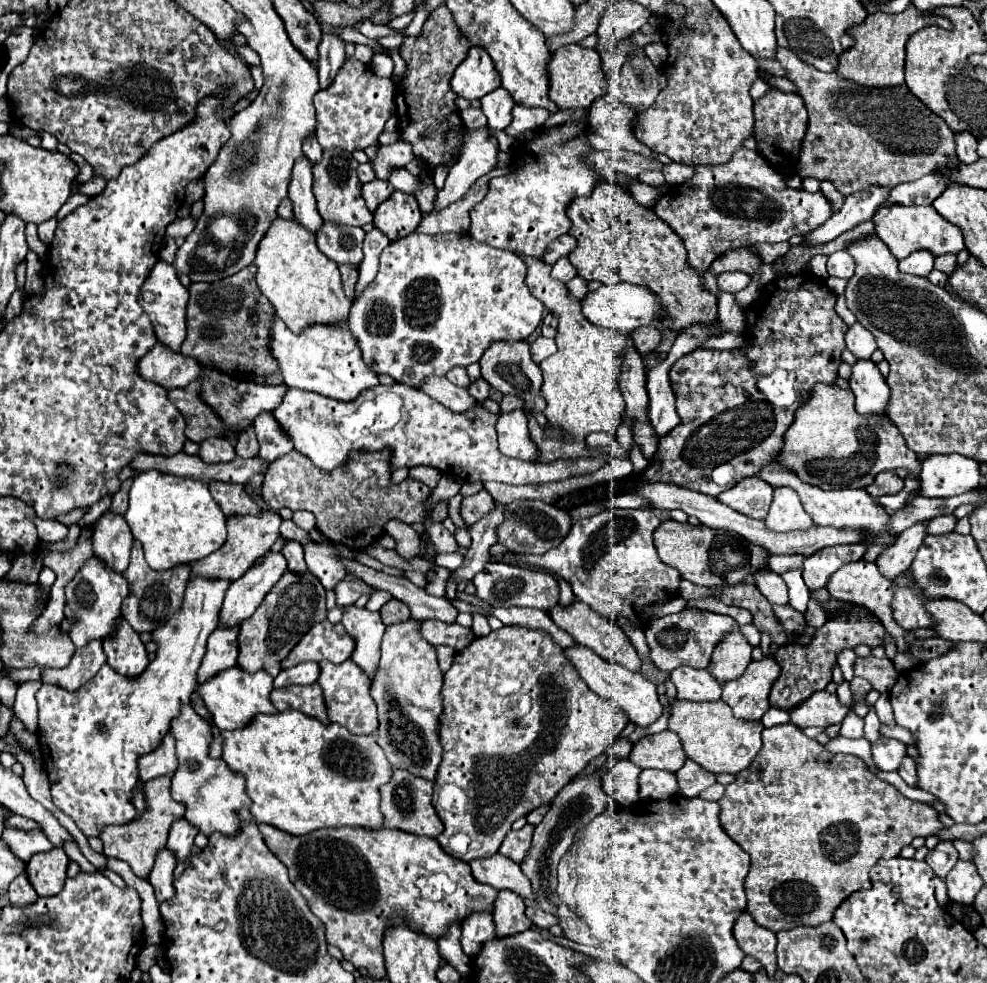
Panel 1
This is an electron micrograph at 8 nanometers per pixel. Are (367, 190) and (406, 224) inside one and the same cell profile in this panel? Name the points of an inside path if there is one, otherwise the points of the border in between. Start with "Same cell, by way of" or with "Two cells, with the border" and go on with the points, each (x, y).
Two cells, with the border (373, 212), (376, 211), (376, 209), (384, 201), (386, 201), (386, 199), (389, 199), (394, 194), (395, 190)

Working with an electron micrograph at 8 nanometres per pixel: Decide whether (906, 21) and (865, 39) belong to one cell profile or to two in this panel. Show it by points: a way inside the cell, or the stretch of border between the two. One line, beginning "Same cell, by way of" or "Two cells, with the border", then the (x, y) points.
Same cell, by way of (876, 38)

